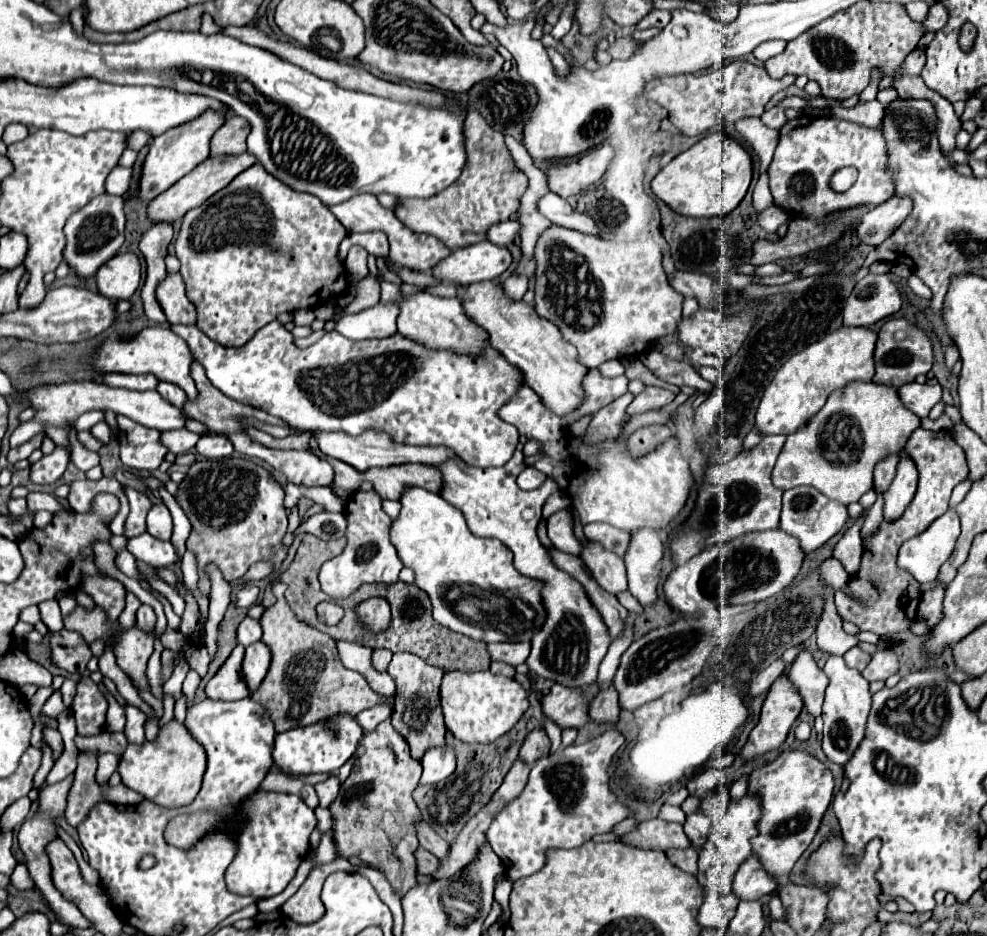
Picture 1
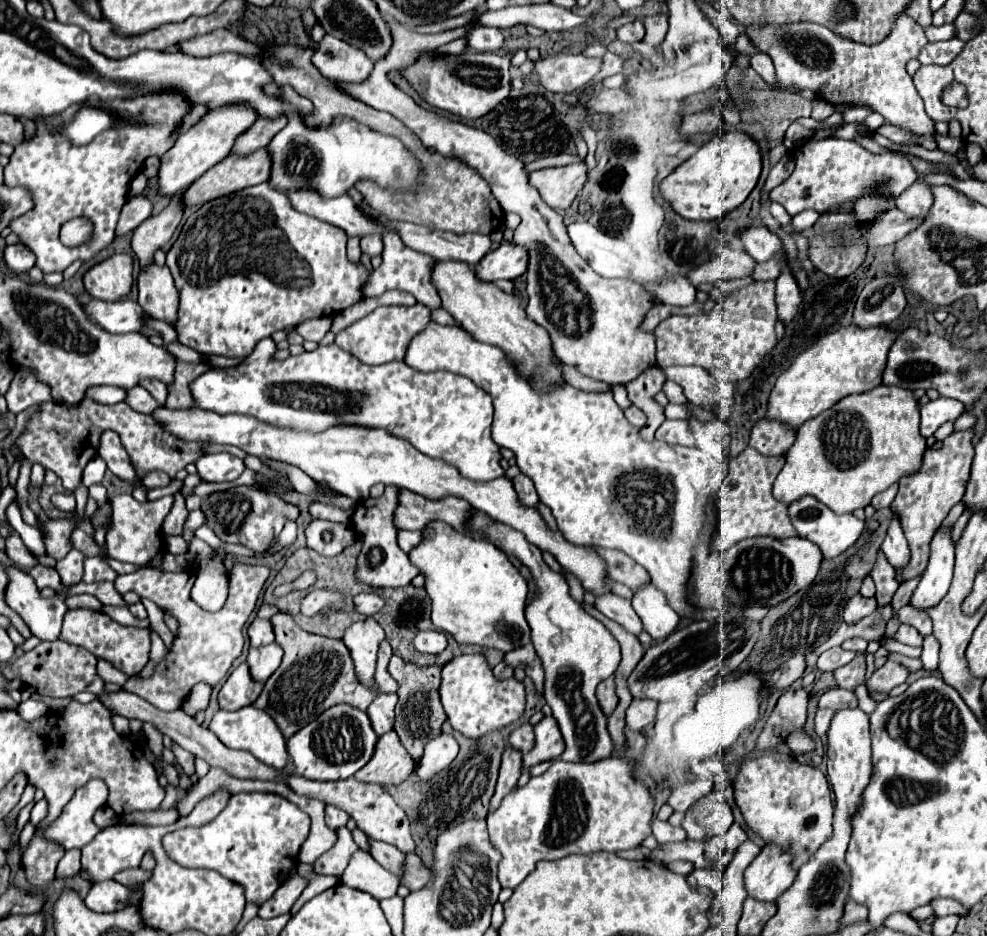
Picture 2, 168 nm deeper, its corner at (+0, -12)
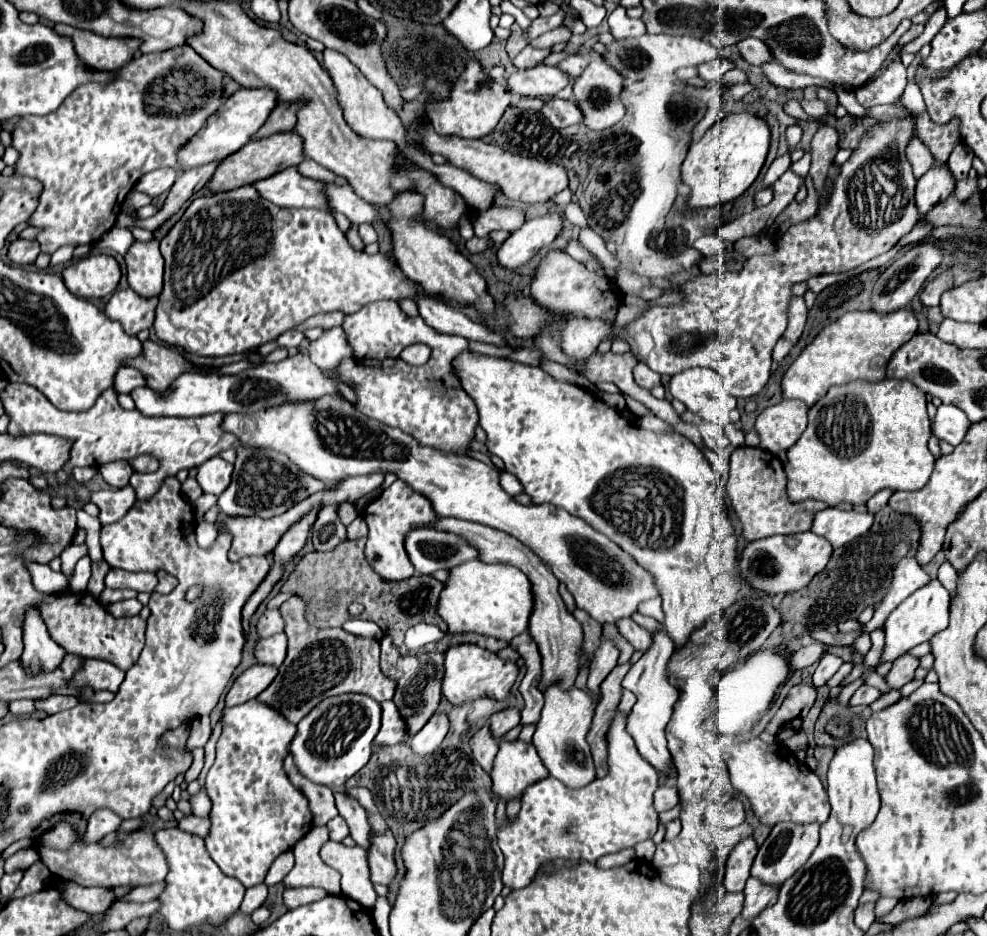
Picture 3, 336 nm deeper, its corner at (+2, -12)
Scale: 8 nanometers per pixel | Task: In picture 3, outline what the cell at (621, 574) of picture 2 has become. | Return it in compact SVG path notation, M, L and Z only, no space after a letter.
M657 596L657 598L653 598L653 600L645 600L645 602L641 602L641 608L639 608L639 612L641 612L641 614L645 614L645 616L653 616L655 620L663 622L661 598Z

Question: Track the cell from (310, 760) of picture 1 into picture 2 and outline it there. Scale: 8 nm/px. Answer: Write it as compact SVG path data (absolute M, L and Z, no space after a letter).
M337 704L295 732L287 740L287 750L297 776L307 776L309 780L345 780L371 760L375 744L377 734L367 712L349 704Z

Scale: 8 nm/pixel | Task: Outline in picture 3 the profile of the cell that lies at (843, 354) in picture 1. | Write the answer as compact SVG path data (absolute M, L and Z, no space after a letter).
M909 308L893 314L849 312L825 326L815 340L803 348L795 362L787 368L781 380L781 394L785 400L803 400L811 408L831 386L843 386L855 380L881 382L891 354L901 348L917 332L917 318Z

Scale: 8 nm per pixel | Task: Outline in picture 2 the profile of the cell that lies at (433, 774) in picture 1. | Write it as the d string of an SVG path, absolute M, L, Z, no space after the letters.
M441 732L435 738L431 738L425 746L423 758L417 762L419 778L429 780L431 776L449 768L449 764L455 760L457 752L459 752L459 746L451 734Z

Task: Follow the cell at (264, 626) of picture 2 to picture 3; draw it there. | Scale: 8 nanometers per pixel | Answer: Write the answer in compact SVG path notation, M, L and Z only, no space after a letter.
M267 610L257 622L257 634L259 634L259 638L269 638L273 634L283 632L283 626L285 624L283 624L279 610Z

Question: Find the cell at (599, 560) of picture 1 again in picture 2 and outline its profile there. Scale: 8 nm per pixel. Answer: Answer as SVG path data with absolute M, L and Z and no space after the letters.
M607 594L607 596L601 596L597 602L595 602L595 608L605 614L607 618L615 620L617 624L621 624L627 632L631 634L641 634L643 630L643 624L641 624L641 618L635 614L633 606L629 600L625 598L619 598L617 594Z

